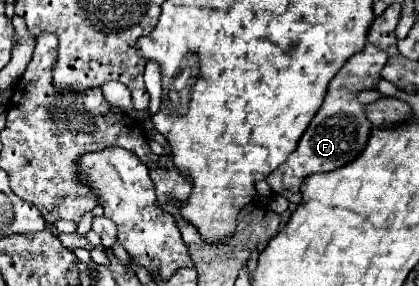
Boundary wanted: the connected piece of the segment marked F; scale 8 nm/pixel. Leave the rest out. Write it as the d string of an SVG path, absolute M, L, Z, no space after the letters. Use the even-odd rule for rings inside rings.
M365 44L365 48L357 54L353 54L345 66L339 70L339 74L329 82L327 96L323 100L323 106L311 120L309 128L299 140L297 150L277 168L269 174L267 184L273 188L275 194L287 198L293 204L301 202L301 182L309 174L317 172L331 172L337 170L351 160L355 160L367 146L367 140L371 136L371 124L365 114L365 106L357 100L357 94L361 90L377 90L377 84L381 80L381 70L387 64L387 56L383 50L375 48L373 44Z

